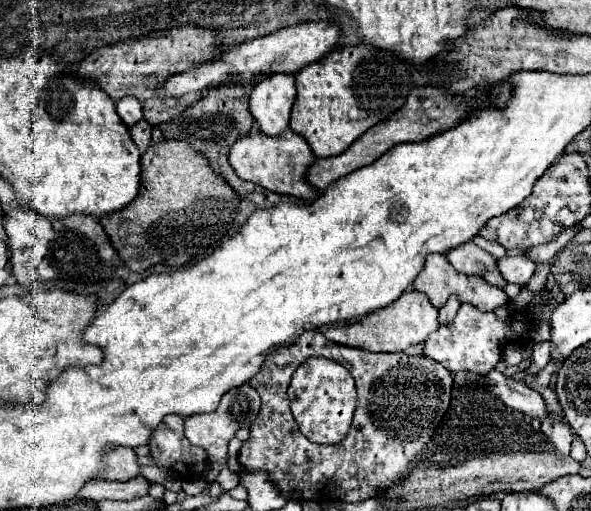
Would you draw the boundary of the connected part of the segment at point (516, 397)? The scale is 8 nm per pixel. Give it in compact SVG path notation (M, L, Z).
M492 370L486 374L484 384L492 394L502 398L504 404L510 406L512 410L518 410L528 418L538 418L540 422L548 416L544 398L536 390L528 388L522 380L512 380L510 376L504 376L502 372Z

